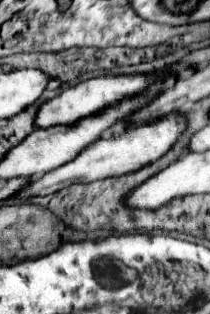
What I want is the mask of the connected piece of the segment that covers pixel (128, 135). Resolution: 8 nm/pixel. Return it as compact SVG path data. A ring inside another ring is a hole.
M176 111L168 117L160 117L148 123L128 123L124 125L120 131L110 133L106 137L100 137L98 141L94 141L92 145L88 145L74 161L70 161L68 165L62 165L60 169L54 169L52 173L46 173L44 177L32 179L32 185L28 185L28 189L20 195L16 195L16 199L26 199L32 195L48 195L48 193L56 193L68 185L74 183L92 183L96 179L106 179L106 177L120 177L120 175L128 175L134 173L138 169L142 169L144 165L150 165L152 161L160 159L162 155L166 155L174 143L178 141L178 137L186 131L188 119L182 111Z

